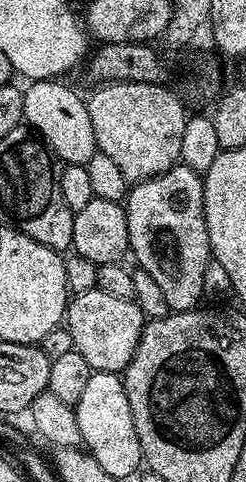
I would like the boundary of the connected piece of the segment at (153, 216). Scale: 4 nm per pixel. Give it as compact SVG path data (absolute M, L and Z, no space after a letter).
M182 163L167 169L161 175L130 186L125 202L127 226L129 227L129 253L135 256L135 265L145 270L149 279L161 287L168 310L182 311L196 308L203 297L203 284L207 281L207 268L212 268L211 243L205 225L203 210L203 179L197 172Z

